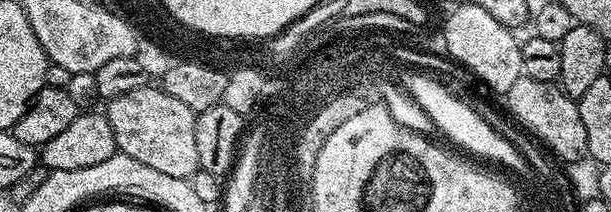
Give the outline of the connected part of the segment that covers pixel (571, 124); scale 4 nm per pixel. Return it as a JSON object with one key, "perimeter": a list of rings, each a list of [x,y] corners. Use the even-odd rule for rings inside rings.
{"perimeter":[[[521,75],[515,86],[511,86],[511,90],[503,93],[503,100],[505,100],[504,111],[528,135],[540,141],[550,153],[553,151],[559,159],[565,160],[566,165],[574,164],[589,156],[587,129],[583,127],[583,118],[579,118],[577,100],[567,95],[560,83],[539,82],[536,78]]]}

